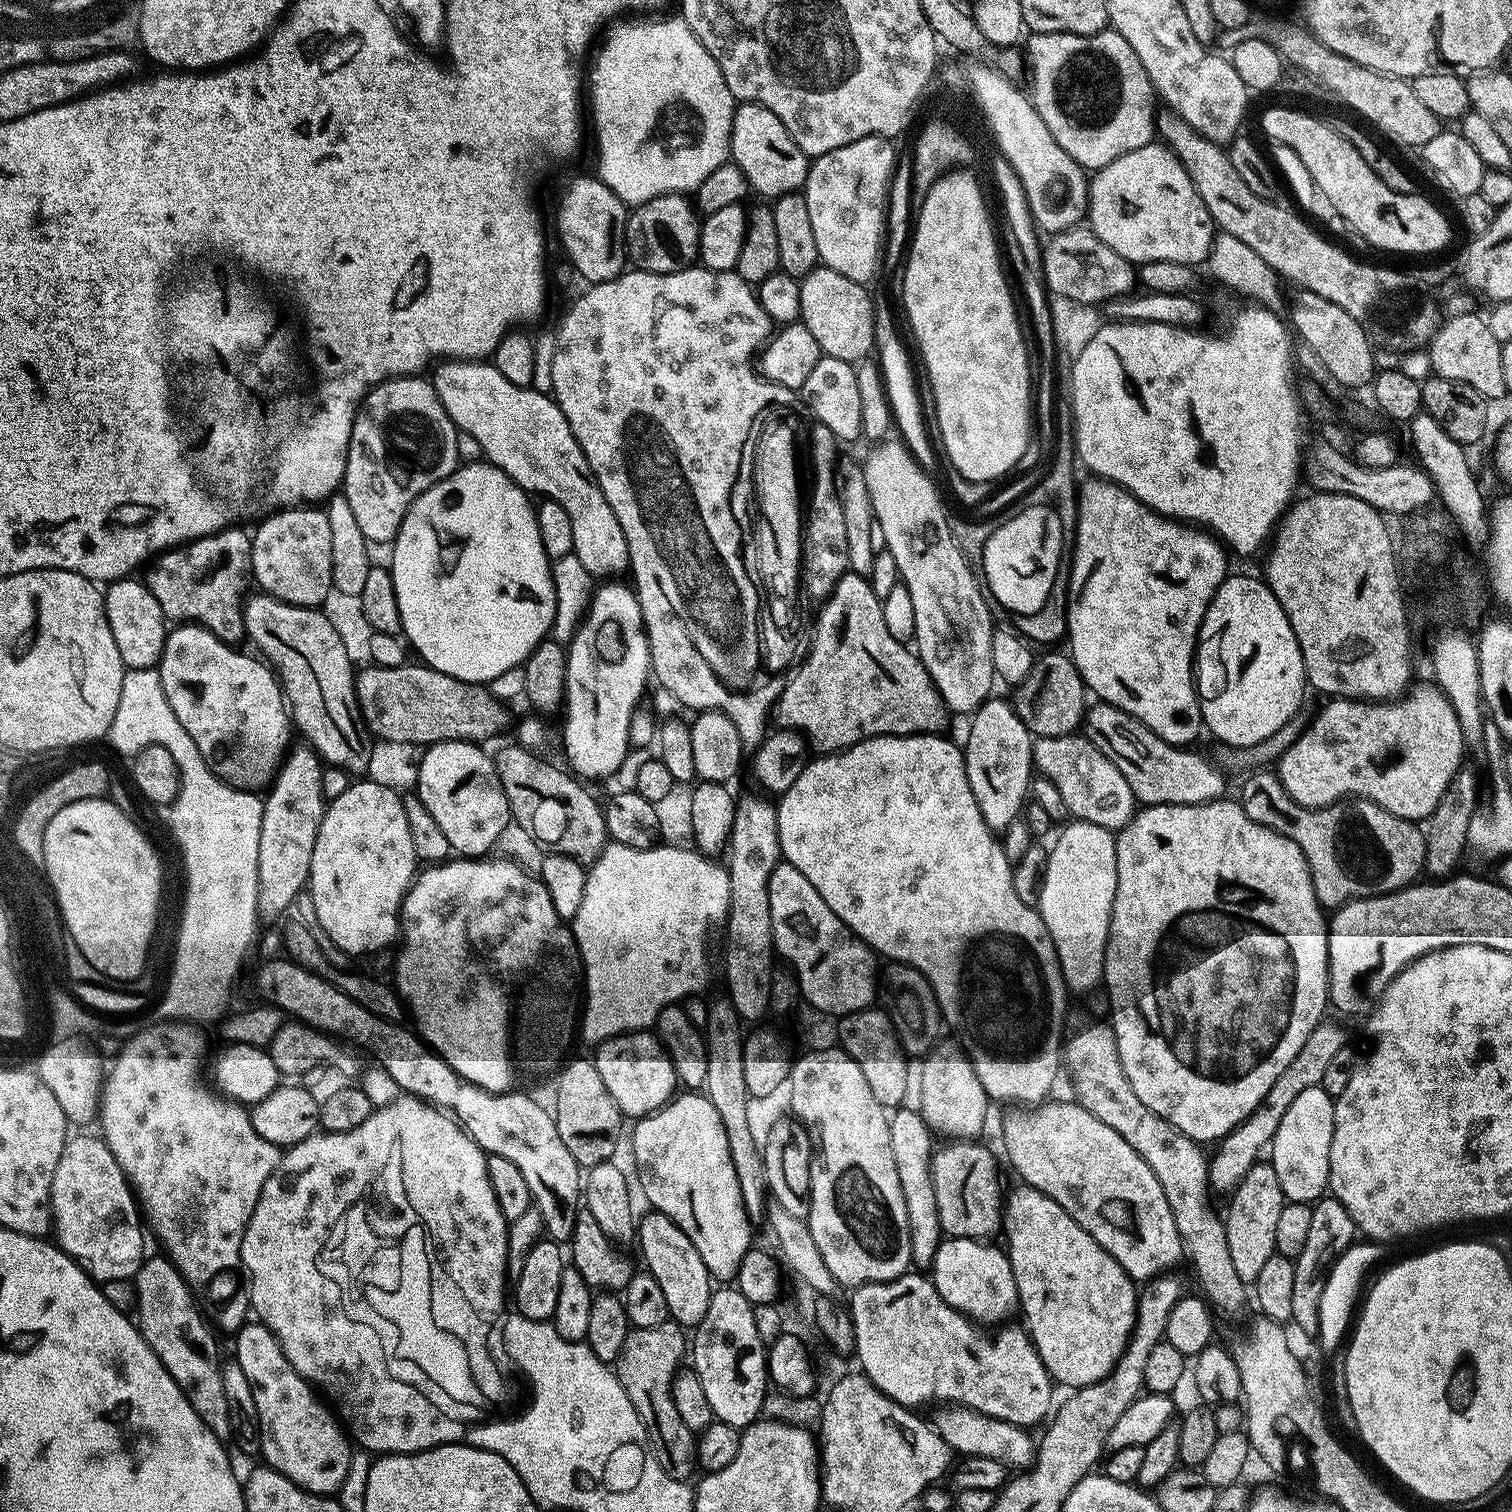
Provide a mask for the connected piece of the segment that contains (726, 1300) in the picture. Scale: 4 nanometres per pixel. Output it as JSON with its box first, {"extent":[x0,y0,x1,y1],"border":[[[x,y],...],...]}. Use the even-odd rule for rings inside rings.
{"extent":[690,1287,770,1430],"border":[[[717,1287],[710,1298],[706,1318],[696,1325],[696,1337],[690,1340],[691,1367],[706,1389],[713,1417],[719,1423],[741,1430],[756,1423],[770,1388],[766,1345],[760,1341],[758,1329],[754,1327],[753,1307],[735,1287]]]}

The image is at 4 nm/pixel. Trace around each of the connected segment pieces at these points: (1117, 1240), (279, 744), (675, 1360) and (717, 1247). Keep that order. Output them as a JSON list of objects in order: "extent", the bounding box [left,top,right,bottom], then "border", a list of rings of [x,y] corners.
[{"extent":[1004,1102,1182,1282],"border":[[[1044,1102],[1035,1110],[1020,1110],[1004,1124],[1004,1152],[1012,1163],[1012,1168],[1021,1176],[1023,1183],[1029,1188],[1037,1188],[1044,1192],[1082,1230],[1086,1230],[1126,1270],[1133,1281],[1147,1282],[1154,1276],[1169,1271],[1168,1268],[1182,1256],[1182,1241],[1178,1234],[1178,1226],[1174,1222],[1174,1214],[1170,1210],[1170,1202],[1166,1202],[1166,1194],[1162,1194],[1162,1186],[1158,1178],[1154,1178],[1154,1170],[1146,1166],[1146,1162],[1135,1150],[1106,1122],[1094,1118],[1080,1104],[1052,1104]]]},{"extent":[158,622,294,793],"border":[[[184,622],[173,628],[176,629],[173,632],[171,629],[165,635],[164,652],[160,655],[158,665],[162,690],[166,694],[166,702],[170,702],[170,710],[174,710],[178,722],[186,726],[186,734],[190,734],[192,747],[199,759],[201,756],[208,763],[210,771],[225,784],[254,793],[259,793],[260,788],[267,789],[276,779],[290,748],[288,739],[292,732],[294,734],[290,712],[275,671],[255,655],[252,657],[244,652],[236,652],[240,650],[225,644],[201,624]]]},{"extent":[614,1318,698,1481],"border":[[[670,1318],[661,1328],[632,1328],[626,1342],[622,1342],[614,1371],[618,1382],[622,1382],[622,1390],[626,1390],[626,1398],[630,1398],[634,1410],[638,1410],[638,1418],[648,1430],[649,1445],[662,1470],[666,1470],[670,1478],[687,1481],[688,1475],[698,1468],[697,1437],[690,1430],[690,1426],[682,1422],[672,1397],[672,1383],[676,1373],[681,1371],[680,1359],[683,1356],[685,1359],[685,1329]]]},{"extent":[630,1090,753,1282],"border":[[[684,1090],[655,1112],[637,1119],[634,1126],[630,1141],[637,1158],[638,1178],[651,1207],[673,1220],[694,1242],[694,1250],[708,1267],[709,1276],[720,1282],[731,1281],[742,1258],[753,1247],[753,1221],[742,1202],[730,1142],[718,1110],[707,1095]]]}]

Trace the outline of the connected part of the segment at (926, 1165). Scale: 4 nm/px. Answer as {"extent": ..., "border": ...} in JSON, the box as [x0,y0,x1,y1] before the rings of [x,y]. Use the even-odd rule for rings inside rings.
{"extent":[890,1106,942,1269],"border":[[[901,1106],[891,1113],[890,1150],[894,1150],[894,1166],[898,1166],[898,1182],[902,1182],[902,1198],[906,1198],[906,1218],[910,1222],[910,1250],[912,1264],[917,1269],[931,1269],[932,1259],[942,1239],[938,1222],[937,1203],[934,1202],[932,1185],[933,1133],[923,1115],[915,1107]]]}

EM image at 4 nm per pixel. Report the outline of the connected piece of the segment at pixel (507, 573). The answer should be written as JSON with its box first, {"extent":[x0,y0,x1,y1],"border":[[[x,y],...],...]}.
{"extent":[390,462,556,682],"border":[[[487,462],[464,464],[457,467],[456,471],[442,482],[430,486],[422,495],[413,502],[402,526],[398,530],[395,540],[390,545],[392,551],[392,585],[394,594],[398,598],[398,610],[400,611],[400,627],[403,635],[408,635],[410,643],[416,647],[416,652],[423,663],[437,668],[442,674],[457,676],[459,680],[471,680],[473,682],[489,682],[496,680],[503,672],[511,668],[519,669],[535,648],[551,633],[552,622],[556,619],[556,591],[552,581],[552,566],[546,550],[542,546],[542,538],[536,521],[536,508],[531,504],[529,493],[519,488],[511,478]]]}

